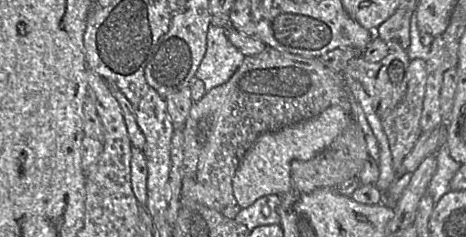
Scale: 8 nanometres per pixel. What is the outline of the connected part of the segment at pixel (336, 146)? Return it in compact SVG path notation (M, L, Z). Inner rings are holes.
M351 117L347 127L325 150L310 160L295 160L291 163L291 189L310 193L320 188L336 187L339 183L357 176L368 156L363 130Z

